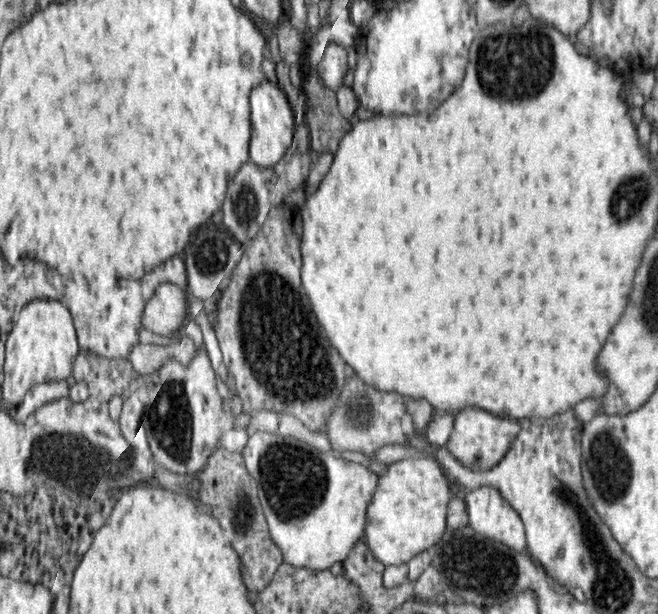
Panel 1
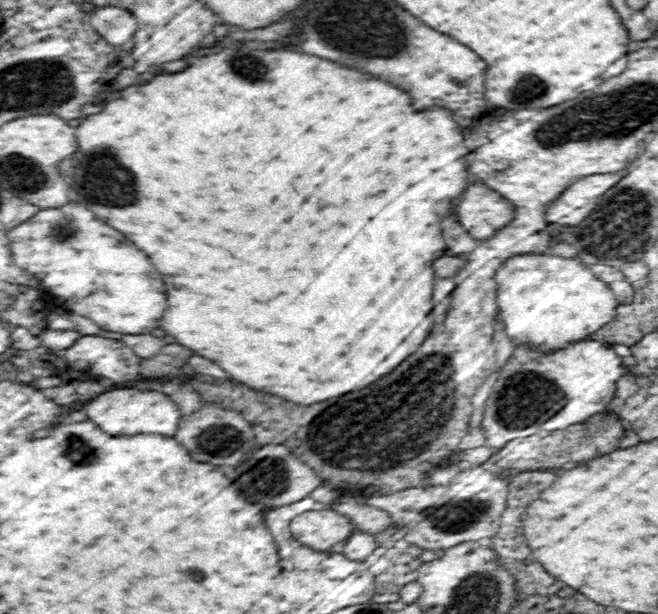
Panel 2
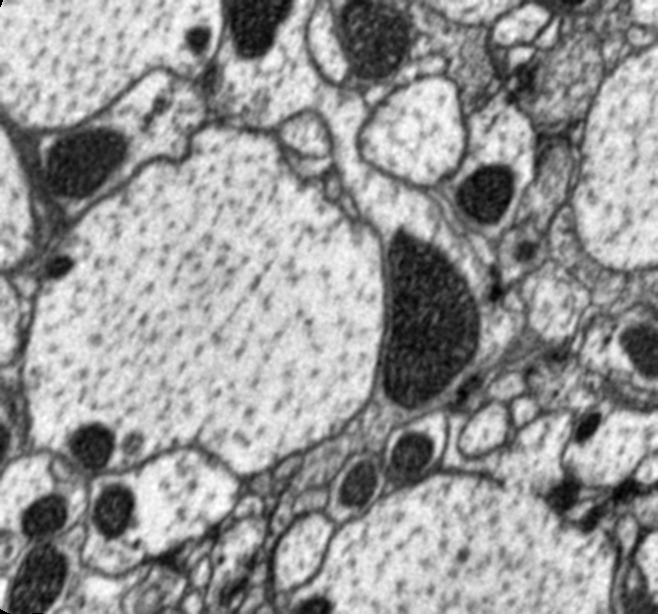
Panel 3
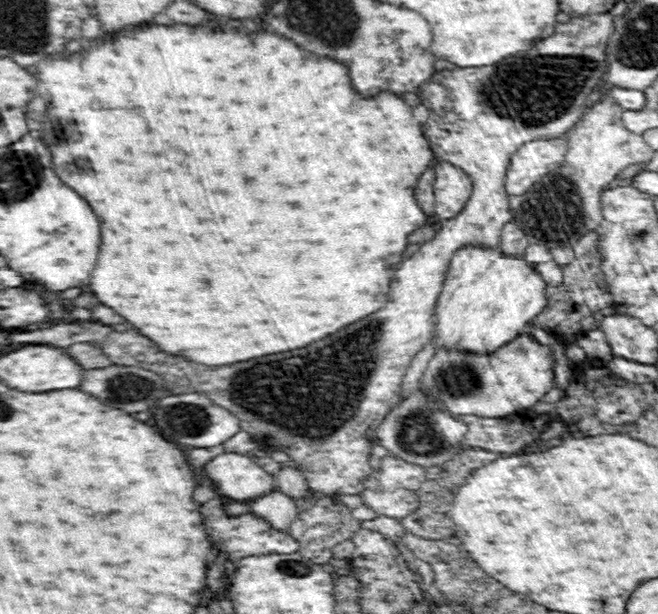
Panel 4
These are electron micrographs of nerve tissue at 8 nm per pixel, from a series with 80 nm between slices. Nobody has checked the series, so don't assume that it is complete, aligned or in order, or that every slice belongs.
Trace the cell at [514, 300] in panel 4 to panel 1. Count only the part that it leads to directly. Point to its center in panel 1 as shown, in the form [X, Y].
[408, 515]

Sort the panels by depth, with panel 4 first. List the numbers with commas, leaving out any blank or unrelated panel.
4, 3, 2, 1

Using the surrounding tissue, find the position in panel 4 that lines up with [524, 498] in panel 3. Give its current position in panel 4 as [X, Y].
[197, 540]

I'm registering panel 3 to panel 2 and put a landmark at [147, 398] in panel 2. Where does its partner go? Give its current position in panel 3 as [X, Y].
[291, 523]

